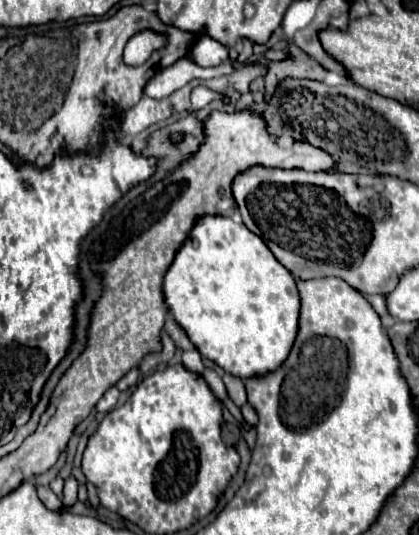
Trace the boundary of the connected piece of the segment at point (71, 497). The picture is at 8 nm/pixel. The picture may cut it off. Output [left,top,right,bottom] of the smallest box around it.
[63,477,77,507]

